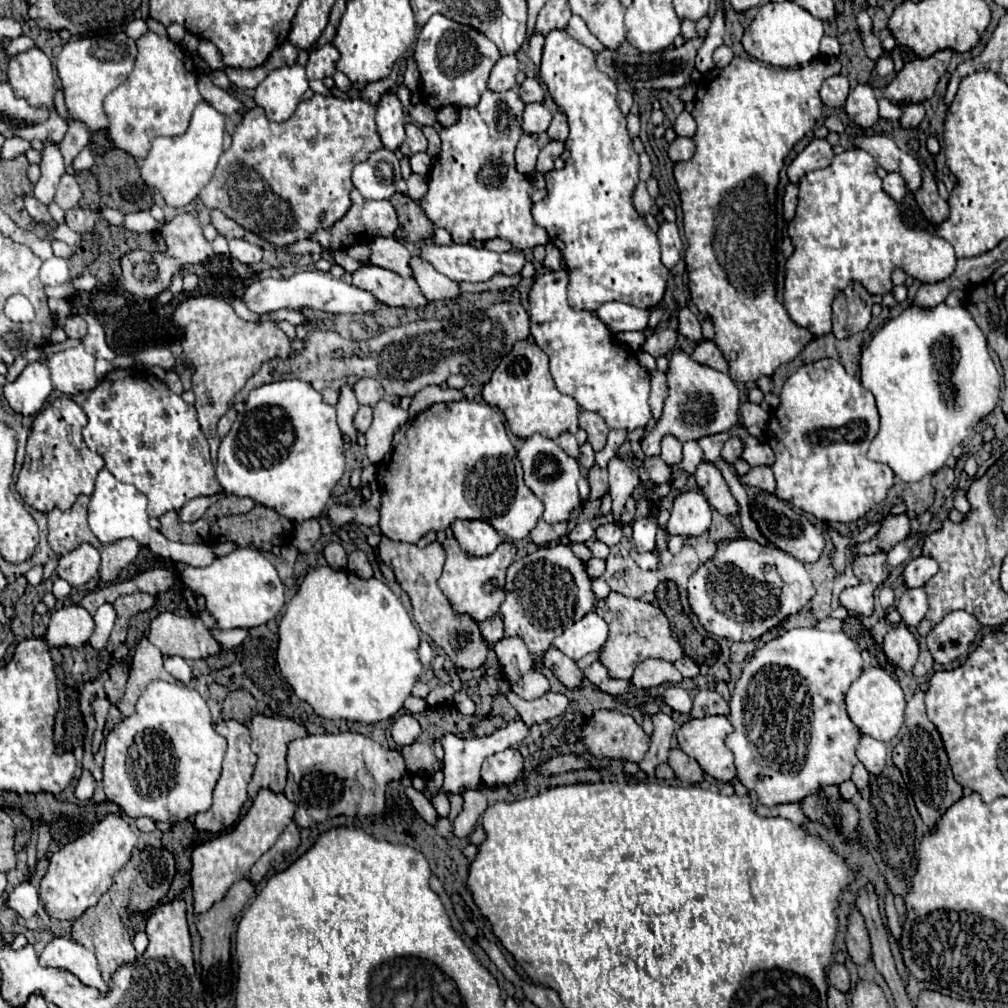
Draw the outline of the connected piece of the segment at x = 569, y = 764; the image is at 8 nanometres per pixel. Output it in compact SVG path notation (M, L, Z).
M555 756L551 758L547 764L543 764L539 768L541 774L549 776L549 774L561 774L561 772L569 772L569 770L581 770L581 768L587 768L589 764L583 760L583 758L577 758L577 756Z

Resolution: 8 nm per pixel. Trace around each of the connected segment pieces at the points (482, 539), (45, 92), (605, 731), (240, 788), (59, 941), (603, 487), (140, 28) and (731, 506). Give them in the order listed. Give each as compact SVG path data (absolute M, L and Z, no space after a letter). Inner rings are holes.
M457 520L455 538L467 556L487 556L503 542L501 534L485 520Z
M39 48L17 54L17 58L9 62L7 76L15 94L27 100L31 106L53 108L53 96L57 90L53 68L51 60Z
M595 710L581 726L579 740L585 744L587 752L595 758L617 758L617 760L631 760L641 762L645 756L645 746L649 746L649 736L643 728L633 720L633 716L623 714L619 710Z
M221 720L219 724L215 724L215 730L217 730L217 734L221 734L229 742L229 746L227 746L227 754L223 758L221 776L219 776L217 786L213 790L213 806L207 812L199 812L195 816L195 822L193 822L193 826L197 830L205 830L205 832L213 832L213 834L223 832L223 830L231 828L237 822L239 810L241 810L243 802L247 800L247 784L251 780L253 766L257 762L257 756L249 748L251 736L249 736L247 726L239 724L237 720Z
M53 938L41 952L39 964L43 966L59 966L75 974L83 984L95 986L97 990L105 992L107 984L103 982L97 958L85 946L75 942L73 938Z
M593 466L589 470L589 486L591 486L591 498L601 498L607 490L607 470L601 470L599 466Z
M133 20L133 22L129 22L127 24L127 36L131 36L131 38L139 38L139 36L143 36L145 32L149 32L149 26L147 26L147 22L145 20Z
M705 460L699 462L693 476L695 476L697 486L703 490L705 498L709 500L709 504L715 506L721 514L735 514L735 512L739 512L737 500L733 498L733 494L729 492L721 472L713 464L709 464Z

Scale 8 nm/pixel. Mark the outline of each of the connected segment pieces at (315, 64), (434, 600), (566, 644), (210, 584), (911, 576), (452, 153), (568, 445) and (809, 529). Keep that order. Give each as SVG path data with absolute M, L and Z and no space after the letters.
M325 44L319 46L317 50L313 50L309 54L309 62L307 62L307 78L325 78L325 76L333 76L333 72L337 70L335 64L339 60L339 50L333 44Z
M383 536L381 544L379 544L379 558L393 568L399 586L409 594L411 604L413 604L415 622L419 624L419 628L425 634L429 634L433 638L433 642L437 646L441 646L445 650L445 654L457 666L461 666L463 670L477 670L485 662L489 646L481 638L481 632L479 632L479 626L475 624L475 620L471 620L469 616L455 616L449 600L443 596L443 592L437 586L437 578L441 576L441 568L445 562L443 546L439 542L433 542L425 548L417 548L415 544L393 542L387 536Z
M595 612L585 614L573 626L569 626L561 636L553 640L553 646L559 648L565 656L581 660L589 652L599 650L607 640L607 624Z
M235 548L207 568L195 568L179 562L177 572L181 580L207 600L207 610L215 616L223 630L229 628L257 628L273 620L285 604L285 586L275 566L257 548Z
M919 556L913 558L905 570L903 570L903 578L905 578L905 586L907 588L919 588L923 586L931 576L935 576L935 572L939 570L939 566L935 564L935 560Z
M515 90L483 92L475 108L461 108L457 124L441 130L443 146L429 172L429 192L425 198L421 198L419 206L435 226L451 232L455 244L467 244L469 240L485 242L491 238L503 238L511 242L515 250L525 252L537 244L549 242L547 232L543 232L543 228L539 228L531 216L531 194L535 192L531 180L515 170L515 146L519 142L519 136L523 134L519 122L523 108L525 104L519 100L519 94Z
M563 432L557 440L555 440L569 456L573 456L573 458L577 458L579 456L579 444L577 444L577 440L575 440L575 436L573 434L569 434L569 432Z
M759 494L757 498L753 498L751 508L753 508L753 518L759 524L759 530L765 534L765 538L771 544L789 552L793 558L797 558L801 562L817 562L819 560L819 556L825 548L825 540L823 540L819 528L815 524L811 524L805 516L793 512L789 504L781 502L775 496L769 496L769 494Z

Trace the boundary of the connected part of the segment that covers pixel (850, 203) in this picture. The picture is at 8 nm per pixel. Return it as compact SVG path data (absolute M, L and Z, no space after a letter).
M851 148L841 154L835 154L833 162L827 168L807 172L799 182L797 210L787 226L787 234L795 250L785 262L783 298L789 318L797 326L811 330L815 336L831 332L831 302L851 282L863 284L863 288L869 294L883 296L893 288L889 278L895 268L901 268L905 270L905 274L927 284L949 278L956 268L957 258L953 246L937 234L919 228L909 228L899 214L899 204L883 190L881 178L875 170L877 164L871 154L859 148Z

